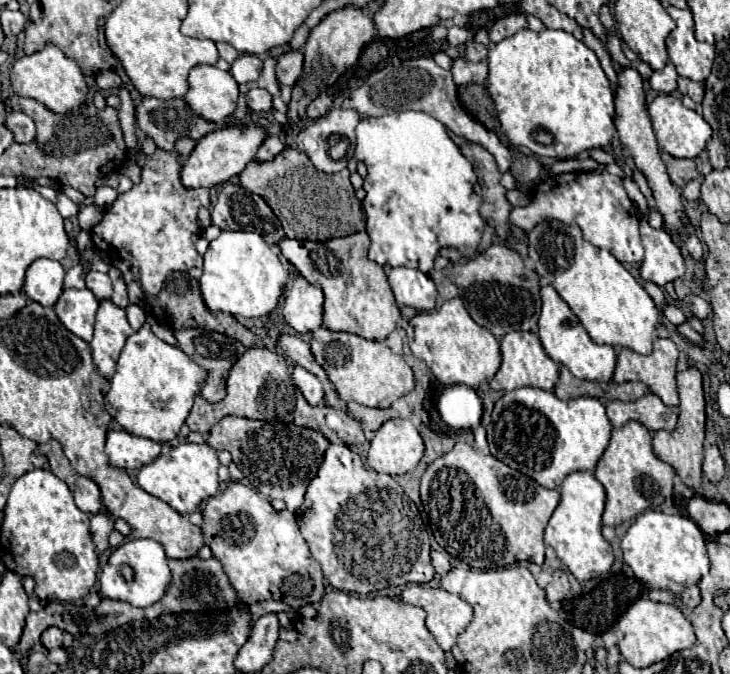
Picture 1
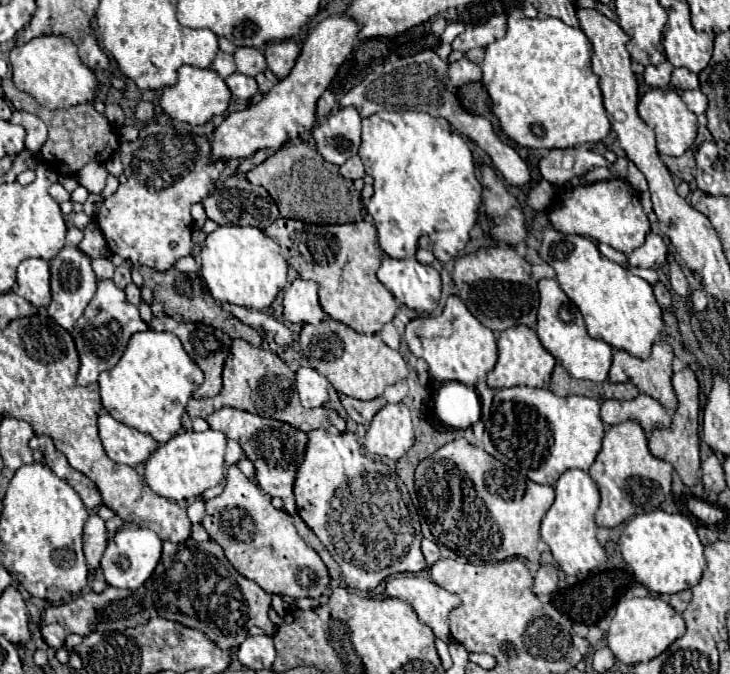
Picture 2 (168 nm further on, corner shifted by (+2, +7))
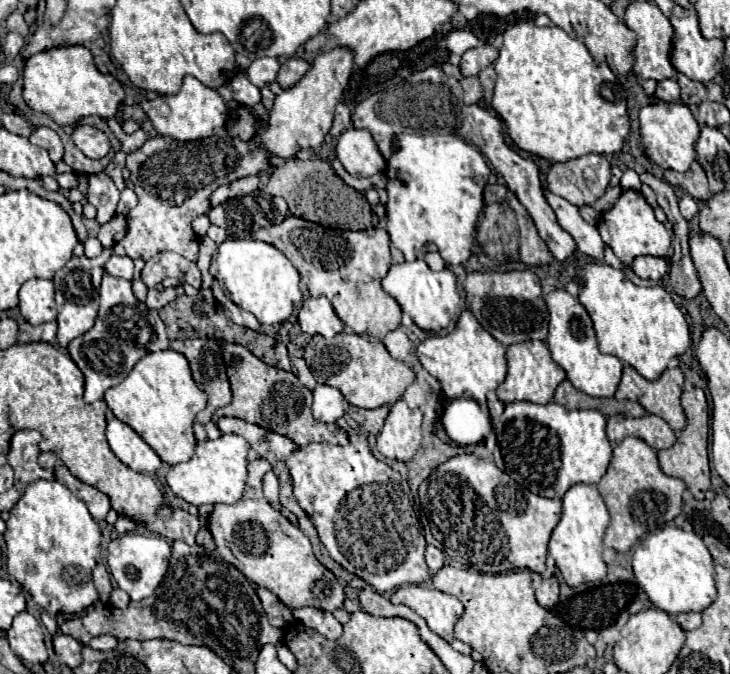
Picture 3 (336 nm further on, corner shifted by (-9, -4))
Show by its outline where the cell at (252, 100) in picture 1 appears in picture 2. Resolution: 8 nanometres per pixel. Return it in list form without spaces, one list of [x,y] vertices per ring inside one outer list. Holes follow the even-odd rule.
[[[233,73],[225,81],[227,81],[231,93],[235,97],[239,97],[239,99],[247,99],[249,101],[253,95],[259,93],[257,81],[253,77],[247,77],[247,75],[241,75],[241,73]]]

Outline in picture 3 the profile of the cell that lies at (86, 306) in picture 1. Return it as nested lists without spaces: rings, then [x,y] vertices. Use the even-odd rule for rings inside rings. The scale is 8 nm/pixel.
[[[104,248],[98,258],[76,258],[72,256],[60,272],[54,276],[54,288],[56,288],[56,310],[58,310],[58,344],[60,348],[66,348],[76,336],[82,336],[88,332],[96,320],[98,314],[98,292],[100,292],[100,282],[104,274],[104,264],[110,258],[112,248]]]

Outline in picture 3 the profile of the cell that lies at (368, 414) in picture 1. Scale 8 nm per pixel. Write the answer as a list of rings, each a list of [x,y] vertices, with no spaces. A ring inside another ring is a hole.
[[[350,406],[348,414],[362,426],[366,428],[370,434],[378,434],[386,416],[388,416],[388,410],[390,406],[380,406],[380,408],[374,408],[374,410],[364,410],[364,408],[356,408],[356,406]]]

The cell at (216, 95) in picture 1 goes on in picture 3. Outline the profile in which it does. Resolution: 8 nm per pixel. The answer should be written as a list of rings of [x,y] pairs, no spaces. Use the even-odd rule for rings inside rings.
[[[186,76],[184,84],[180,88],[178,94],[172,96],[158,96],[154,100],[146,100],[142,104],[144,112],[148,114],[154,130],[162,136],[170,136],[176,138],[180,142],[190,142],[190,140],[200,140],[200,138],[208,138],[214,134],[216,128],[222,128],[226,122],[226,104],[224,100],[218,96],[216,90],[204,86],[200,80],[196,80],[194,76]]]

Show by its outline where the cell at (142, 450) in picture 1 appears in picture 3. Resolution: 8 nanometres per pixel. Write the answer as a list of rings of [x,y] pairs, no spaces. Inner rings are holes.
[[[112,418],[106,426],[106,440],[112,448],[112,452],[132,470],[142,474],[154,474],[162,460],[158,454],[124,422],[118,418]]]

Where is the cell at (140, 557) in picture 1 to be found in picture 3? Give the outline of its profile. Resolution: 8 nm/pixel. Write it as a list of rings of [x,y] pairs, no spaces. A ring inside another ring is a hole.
[[[124,534],[110,540],[108,544],[108,568],[116,584],[128,592],[132,600],[142,600],[152,596],[158,584],[162,582],[170,560],[170,544],[156,534]]]

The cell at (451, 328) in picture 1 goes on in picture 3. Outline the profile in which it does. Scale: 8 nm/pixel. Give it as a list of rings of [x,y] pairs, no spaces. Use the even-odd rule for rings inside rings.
[[[464,310],[454,332],[446,336],[432,336],[418,346],[420,364],[442,384],[442,392],[448,398],[470,396],[484,404],[486,394],[496,390],[506,378],[506,346],[494,340],[470,310]]]

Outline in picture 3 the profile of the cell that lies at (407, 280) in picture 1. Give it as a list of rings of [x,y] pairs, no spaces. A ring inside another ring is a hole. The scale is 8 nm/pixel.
[[[424,260],[394,264],[384,276],[382,288],[400,304],[402,312],[408,314],[414,320],[414,324],[422,330],[438,332],[446,328],[452,316],[458,312],[460,296],[458,296],[458,286],[456,286],[456,274],[450,268],[434,272]]]

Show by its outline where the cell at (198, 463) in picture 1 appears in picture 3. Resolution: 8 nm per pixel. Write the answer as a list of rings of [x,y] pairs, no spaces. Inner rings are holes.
[[[222,434],[216,440],[198,442],[196,454],[190,462],[182,462],[170,468],[166,480],[176,496],[182,500],[202,506],[202,504],[234,504],[242,498],[246,476],[248,476],[248,450],[250,444],[238,434]]]

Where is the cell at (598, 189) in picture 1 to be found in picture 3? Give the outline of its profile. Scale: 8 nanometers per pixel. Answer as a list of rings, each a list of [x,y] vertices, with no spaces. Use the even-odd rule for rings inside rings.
[[[636,190],[622,192],[618,202],[608,212],[602,214],[602,218],[598,222],[598,232],[604,240],[604,244],[608,244],[624,264],[632,264],[632,260],[642,254],[666,256],[666,252],[670,248],[670,234],[666,232],[664,224],[656,220],[654,210],[648,206],[644,196]]]

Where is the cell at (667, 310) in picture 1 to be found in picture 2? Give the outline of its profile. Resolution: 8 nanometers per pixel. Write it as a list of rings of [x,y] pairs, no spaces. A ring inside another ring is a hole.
[[[625,267],[625,269],[627,269],[627,271],[631,271],[633,275],[637,275],[637,277],[645,279],[649,285],[659,283],[659,275],[657,275],[657,271],[655,271],[655,269],[637,269],[637,267]]]

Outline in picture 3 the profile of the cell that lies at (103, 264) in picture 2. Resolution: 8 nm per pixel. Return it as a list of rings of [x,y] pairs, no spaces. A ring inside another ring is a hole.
[[[112,254],[110,260],[106,262],[106,270],[112,272],[114,276],[120,276],[120,278],[132,280],[134,262],[132,262],[132,258],[128,258],[128,256],[116,256],[116,254]]]

